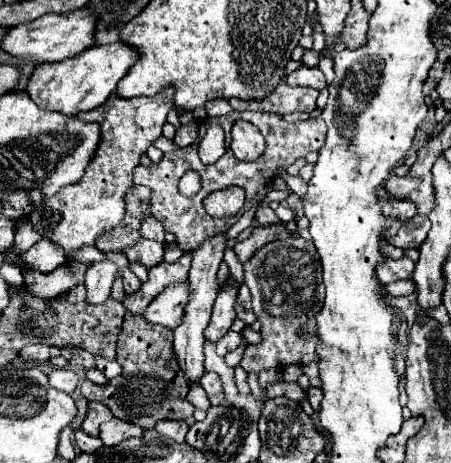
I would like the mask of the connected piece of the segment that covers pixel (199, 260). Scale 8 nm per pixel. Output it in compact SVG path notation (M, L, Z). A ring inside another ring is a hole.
M217 235L217 237L211 237L207 239L207 243L203 243L195 253L193 253L193 263L191 263L191 271L189 271L189 279L187 279L187 285L189 285L189 301L185 305L185 313L183 313L183 321L181 325L175 329L175 343L173 343L173 349L175 349L175 357L179 361L179 367L185 371L187 379L189 381L199 381L201 375L205 373L203 369L203 331L211 319L211 307L217 299L217 293L219 293L219 285L217 285L217 269L219 269L219 263L223 259L223 251L225 251L225 235Z

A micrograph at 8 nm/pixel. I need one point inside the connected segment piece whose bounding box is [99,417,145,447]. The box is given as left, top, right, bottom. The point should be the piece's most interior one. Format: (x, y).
(114, 431)

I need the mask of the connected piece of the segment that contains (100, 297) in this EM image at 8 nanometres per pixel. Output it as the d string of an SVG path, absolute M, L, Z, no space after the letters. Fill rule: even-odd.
M113 261L93 263L93 267L85 273L85 287L87 287L87 303L99 305L109 299L109 291L113 281L117 279L117 267Z

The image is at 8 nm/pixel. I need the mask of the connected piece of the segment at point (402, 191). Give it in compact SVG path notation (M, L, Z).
M391 175L385 183L385 189L395 197L395 199L405 199L411 191L415 191L419 187L421 179L417 177L397 177L397 175Z

